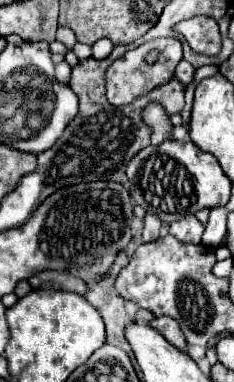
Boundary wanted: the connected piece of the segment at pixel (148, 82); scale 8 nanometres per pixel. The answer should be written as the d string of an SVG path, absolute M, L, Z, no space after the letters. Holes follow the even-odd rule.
M173 37L169 39L155 39L147 45L141 45L133 51L127 51L121 59L117 59L109 69L107 69L107 75L105 75L105 87L107 87L107 99L111 105L115 107L123 107L123 105L129 105L133 103L137 97L149 93L151 89L159 87L159 85L165 85L167 81L173 79L173 71L177 67L177 63L181 61L181 43ZM147 47L161 47L161 53L157 57L157 61L153 65L147 65L145 63L145 55L147 55Z

